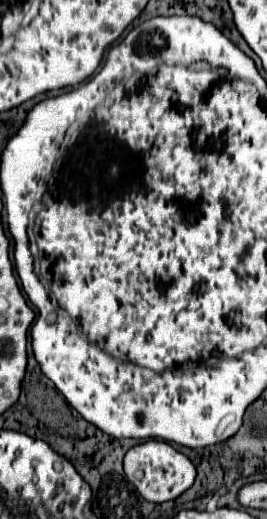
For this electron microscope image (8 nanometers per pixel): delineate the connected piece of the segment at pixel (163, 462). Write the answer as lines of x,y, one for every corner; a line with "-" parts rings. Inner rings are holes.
145,441
141,445
131,447
125,453
125,475
135,485
137,493
151,503
165,503
177,499
183,491
187,491
195,481
193,463
179,451
175,451
165,441

